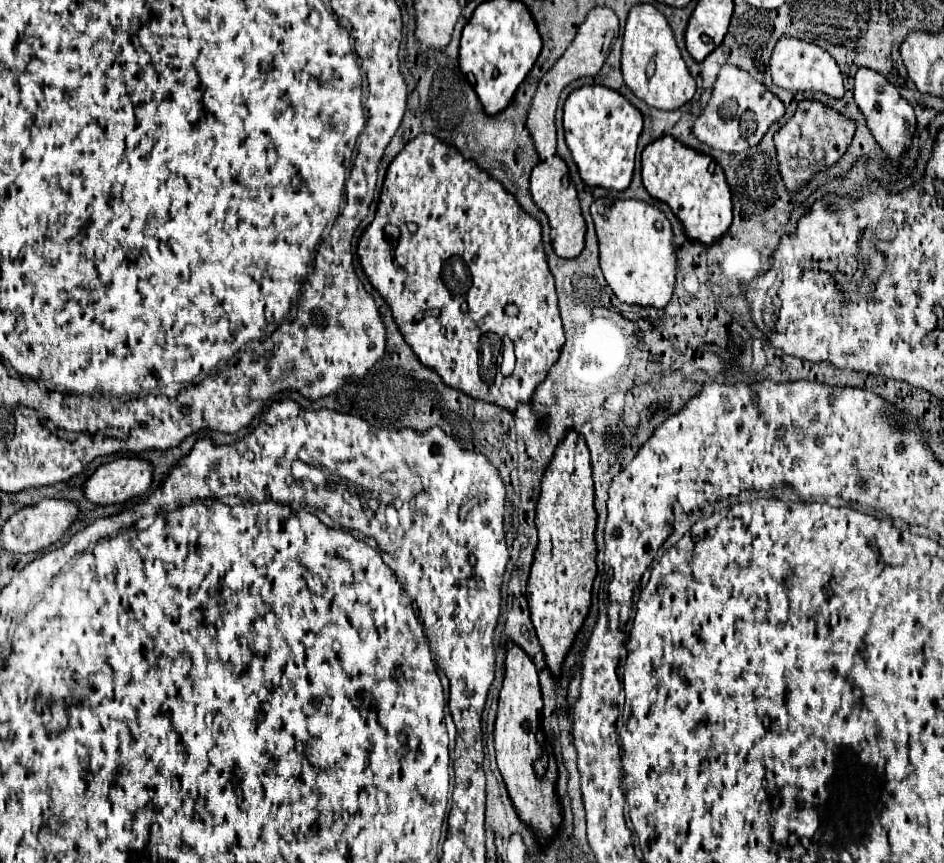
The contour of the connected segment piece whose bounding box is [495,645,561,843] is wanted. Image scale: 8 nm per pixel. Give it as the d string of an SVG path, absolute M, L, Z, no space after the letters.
M507 645L505 679L501 687L497 721L495 721L497 765L519 817L533 827L541 843L547 843L555 835L561 823L561 807L559 801L555 799L555 781L557 781L555 757L553 757L553 769L549 767L549 763L541 775L535 769L535 761L543 757L543 751L547 751L547 747L539 743L541 707L543 707L543 699L541 699L537 669L533 661L517 645Z

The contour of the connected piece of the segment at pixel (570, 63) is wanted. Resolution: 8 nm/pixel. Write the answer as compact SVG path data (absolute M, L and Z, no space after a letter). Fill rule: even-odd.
M595 7L585 23L579 27L577 31L577 37L573 39L573 43L567 47L567 51L559 57L559 61L553 65L551 71L545 73L545 77L539 81L537 85L537 93L533 97L533 103L531 103L531 109L529 109L529 119L527 119L527 127L529 127L529 133L535 141L535 147L537 147L537 153L543 159L547 157L553 157L555 155L555 149L557 149L557 127L555 127L555 111L557 111L557 103L559 103L559 95L561 91L575 79L581 79L581 77L591 77L591 75L597 75L609 55L609 33L613 33L613 37L617 35L619 31L619 21L617 21L617 15L609 9L609 7Z

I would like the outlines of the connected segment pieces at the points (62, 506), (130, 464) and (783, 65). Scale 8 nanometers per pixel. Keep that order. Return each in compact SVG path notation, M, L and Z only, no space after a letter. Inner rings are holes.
M47 499L47 501L41 501L37 505L23 507L15 515L11 515L11 519L3 525L3 533L1 533L3 547L11 553L43 551L43 549L47 549L47 547L51 547L51 545L55 545L57 541L63 539L63 535L79 519L79 511L81 509L79 509L77 503L63 501L63 499Z
M115 459L111 463L101 465L85 483L85 495L91 503L111 505L123 503L135 495L143 495L153 483L153 463L145 459Z
M791 35L779 37L771 55L771 75L775 85L787 91L823 91L829 97L843 97L843 75L837 67L837 61L821 47L807 43L803 39L795 39Z

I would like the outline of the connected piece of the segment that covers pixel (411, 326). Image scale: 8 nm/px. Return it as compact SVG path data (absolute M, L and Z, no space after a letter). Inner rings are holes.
M421 133L391 161L375 219L361 235L357 249L367 279L391 307L399 331L425 367L435 369L453 389L509 411L513 411L517 403L527 403L531 399L535 387L557 361L565 337L557 307L555 279L543 253L541 225L519 209L515 197L511 197L499 181L473 161L467 161L455 147L445 145L429 133ZM507 303L517 305L517 317L507 317L503 313ZM433 307L441 311L439 317L415 321L419 311ZM481 337L487 341L487 371L493 377L493 385L483 381L479 373ZM505 337L515 343L517 355L515 371L509 377L501 373L501 347Z

